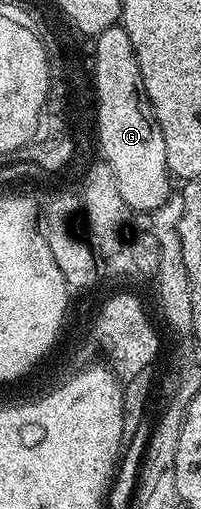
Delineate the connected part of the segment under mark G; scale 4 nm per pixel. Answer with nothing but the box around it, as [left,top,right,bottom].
[95,24,171,214]

